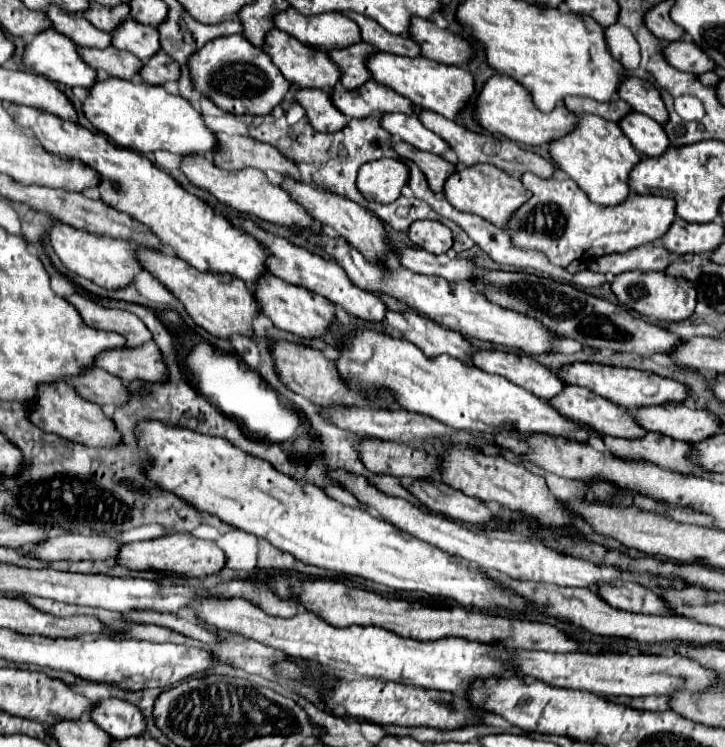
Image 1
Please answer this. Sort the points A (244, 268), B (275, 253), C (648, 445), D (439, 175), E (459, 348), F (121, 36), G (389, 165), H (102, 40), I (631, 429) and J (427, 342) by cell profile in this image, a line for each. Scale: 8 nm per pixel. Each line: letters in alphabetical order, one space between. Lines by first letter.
A
B
C
D
E J
F
G
H
I

